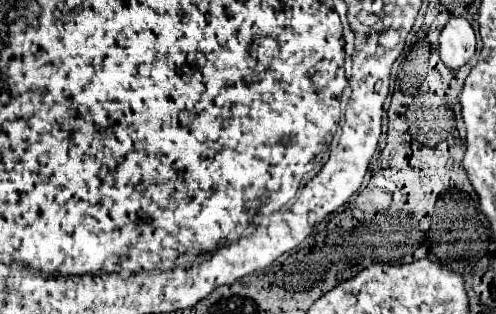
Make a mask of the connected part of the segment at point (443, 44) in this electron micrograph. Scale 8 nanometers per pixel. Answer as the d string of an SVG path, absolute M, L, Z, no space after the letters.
M450 17L440 33L440 59L448 67L462 67L476 49L476 37L466 17Z

